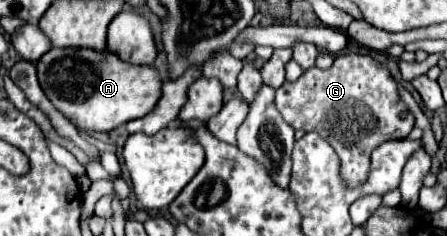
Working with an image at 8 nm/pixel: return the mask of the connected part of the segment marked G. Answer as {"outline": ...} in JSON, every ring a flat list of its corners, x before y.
{"outline":[[339,54,329,70,309,68,295,82,275,90,275,106,295,130,317,132,327,138,341,160,341,176,349,186,359,186,369,174,369,154,387,140,407,138,415,128,415,116,399,94,391,70,369,54]]}

